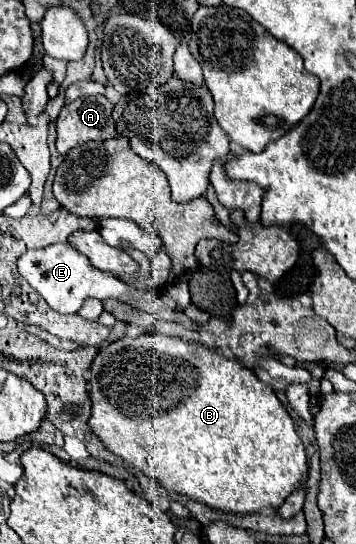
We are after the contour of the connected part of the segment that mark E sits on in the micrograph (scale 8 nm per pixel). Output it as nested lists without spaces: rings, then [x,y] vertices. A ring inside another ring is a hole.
[[[54,243],[42,249],[34,249],[34,251],[26,251],[20,259],[18,259],[18,273],[46,299],[46,303],[56,309],[58,313],[76,313],[84,299],[88,297],[96,297],[100,301],[104,299],[120,299],[120,301],[128,301],[128,297],[138,297],[138,299],[150,299],[148,293],[140,293],[140,291],[132,291],[130,287],[126,287],[120,279],[116,279],[112,273],[108,271],[100,271],[96,267],[90,265],[88,257],[84,257],[82,253],[76,253],[76,249],[72,249],[72,245],[68,243]]]

